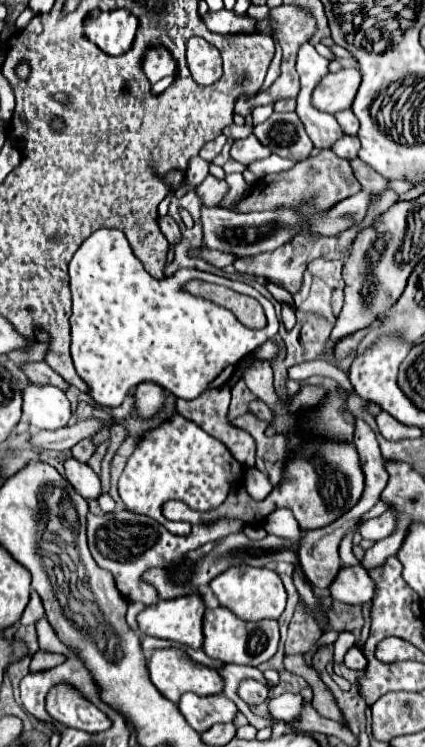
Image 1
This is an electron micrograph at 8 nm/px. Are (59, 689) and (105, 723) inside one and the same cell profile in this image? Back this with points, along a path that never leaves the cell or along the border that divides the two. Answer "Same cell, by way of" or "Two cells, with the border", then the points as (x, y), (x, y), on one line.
Same cell, by way of (77, 724), (102, 726)

